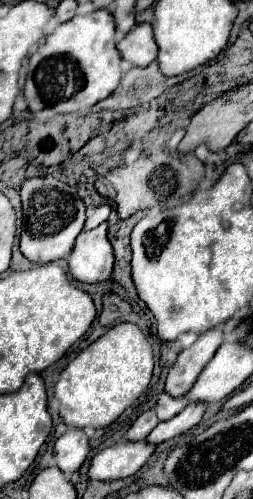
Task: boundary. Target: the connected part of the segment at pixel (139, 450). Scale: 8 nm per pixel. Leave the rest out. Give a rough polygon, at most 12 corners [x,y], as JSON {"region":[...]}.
{"region":[[108,446],[92,458],[90,480],[128,478],[156,446]]}

